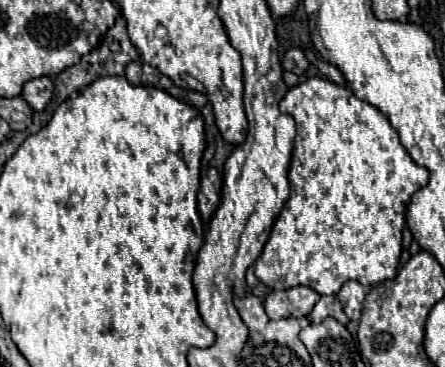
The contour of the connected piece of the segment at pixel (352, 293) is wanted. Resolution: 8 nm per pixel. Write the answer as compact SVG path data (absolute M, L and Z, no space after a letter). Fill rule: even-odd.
M355 280L345 282L343 288L339 290L337 298L343 304L343 310L349 316L349 320L355 320L357 322L361 318L361 308L363 308L363 300L365 300L367 292L369 292L369 288L367 286L361 286Z

